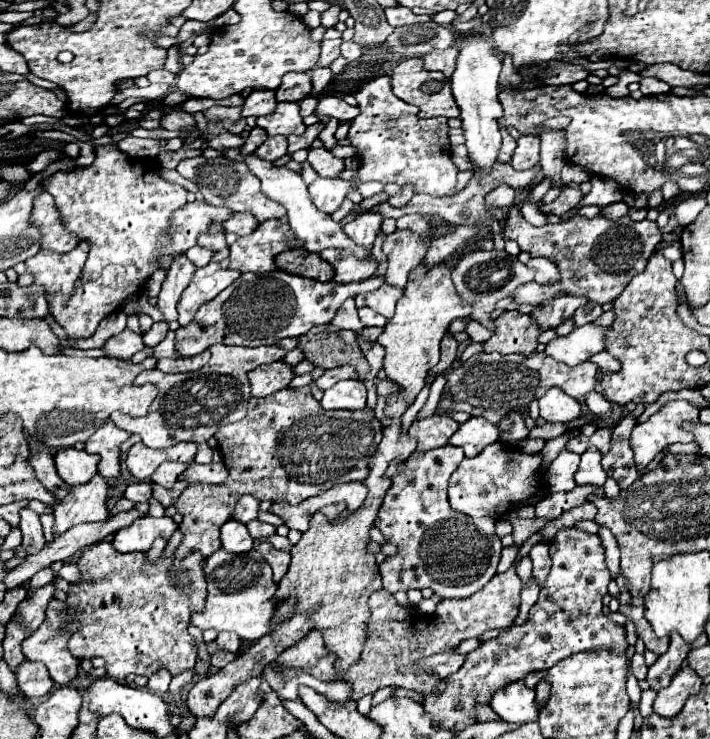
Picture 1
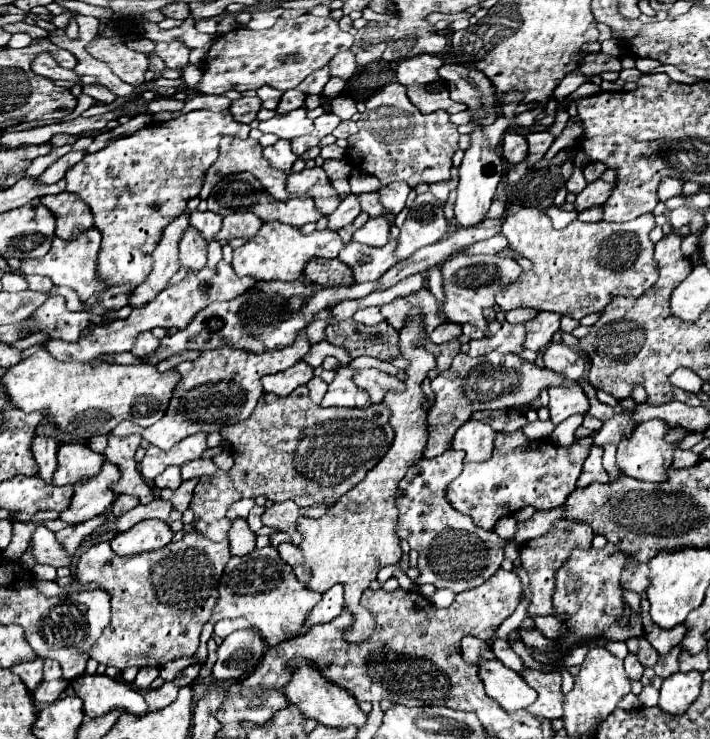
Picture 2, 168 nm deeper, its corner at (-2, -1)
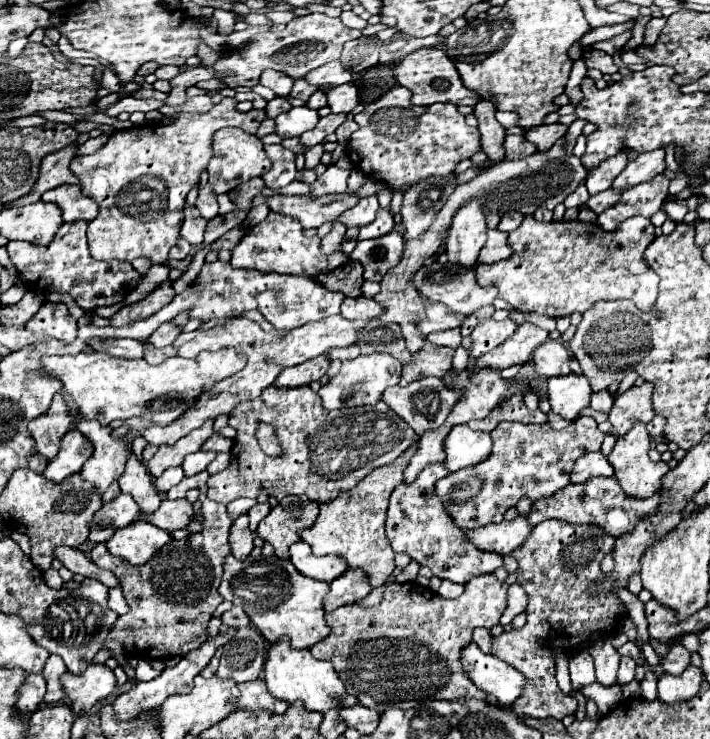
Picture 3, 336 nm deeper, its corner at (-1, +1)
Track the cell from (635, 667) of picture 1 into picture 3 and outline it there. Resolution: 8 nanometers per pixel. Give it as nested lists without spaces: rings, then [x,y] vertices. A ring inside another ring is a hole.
[[[622,656],[618,668],[618,682],[628,684],[630,680],[634,680],[634,670],[636,670],[636,662],[630,656]]]

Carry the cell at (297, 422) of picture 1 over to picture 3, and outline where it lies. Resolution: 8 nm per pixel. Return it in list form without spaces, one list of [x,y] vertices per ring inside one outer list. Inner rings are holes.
[[[270,386],[258,400],[250,400],[246,404],[238,404],[234,408],[234,416],[230,416],[228,424],[236,428],[236,438],[232,446],[232,462],[226,470],[212,474],[208,478],[208,498],[220,504],[228,504],[234,498],[256,498],[260,494],[274,496],[282,500],[284,496],[308,496],[308,500],[318,504],[328,504],[340,492],[352,490],[366,474],[374,468],[394,462],[412,442],[418,440],[418,434],[384,404],[382,400],[376,406],[360,406],[360,408],[340,408],[326,410],[322,408],[320,396],[310,386],[300,388],[276,388]],[[260,424],[270,424],[282,444],[282,456],[268,456],[262,452],[256,440],[256,430]]]

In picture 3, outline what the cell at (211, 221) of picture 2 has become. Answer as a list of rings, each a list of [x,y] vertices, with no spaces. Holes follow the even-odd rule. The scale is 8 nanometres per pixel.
[[[208,184],[204,188],[200,188],[198,200],[196,200],[196,208],[200,210],[200,214],[206,220],[212,220],[214,216],[218,216],[218,202],[216,202],[214,192],[210,192],[210,186]]]

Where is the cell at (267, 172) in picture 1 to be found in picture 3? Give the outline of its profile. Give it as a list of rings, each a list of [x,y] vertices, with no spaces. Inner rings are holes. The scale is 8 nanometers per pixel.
[[[222,128],[214,134],[214,156],[208,164],[208,176],[210,176],[208,184],[212,186],[214,194],[228,192],[254,176],[264,176],[268,170],[270,170],[270,158],[266,156],[260,138],[246,134],[240,128]]]

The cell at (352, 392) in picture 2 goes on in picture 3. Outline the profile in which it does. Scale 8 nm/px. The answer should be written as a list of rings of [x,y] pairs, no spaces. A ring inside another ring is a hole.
[[[374,352],[374,354],[358,356],[354,360],[344,360],[340,372],[334,378],[330,378],[328,384],[324,384],[318,390],[318,394],[326,410],[346,408],[346,406],[364,406],[364,404],[374,406],[388,386],[396,386],[400,382],[400,374],[402,374],[402,364],[396,358],[392,358],[390,354]]]

